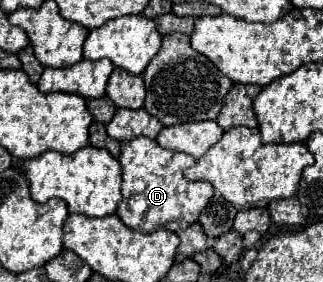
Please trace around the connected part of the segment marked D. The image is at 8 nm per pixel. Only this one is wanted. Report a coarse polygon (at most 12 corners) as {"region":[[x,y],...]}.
{"region":[[129,140],[117,216],[133,230],[189,228],[213,196],[193,156]]}

